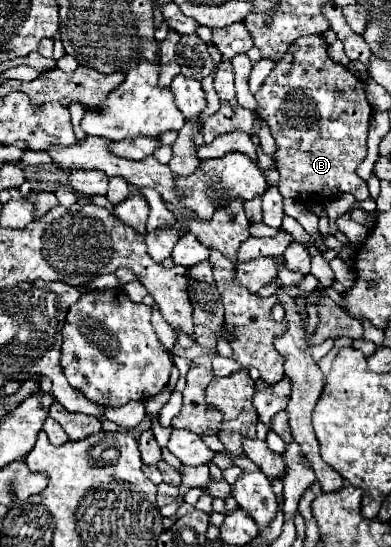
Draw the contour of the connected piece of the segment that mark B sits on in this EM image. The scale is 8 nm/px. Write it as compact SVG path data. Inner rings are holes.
M305 36L303 40L295 40L287 50L287 56L283 56L283 60L279 60L271 70L255 98L257 114L269 124L277 144L275 164L281 174L279 192L283 198L305 204L325 204L341 192L349 192L357 200L369 198L367 182L359 178L357 166L367 156L367 128L373 108L365 96L365 82L327 56L327 42L323 36Z

